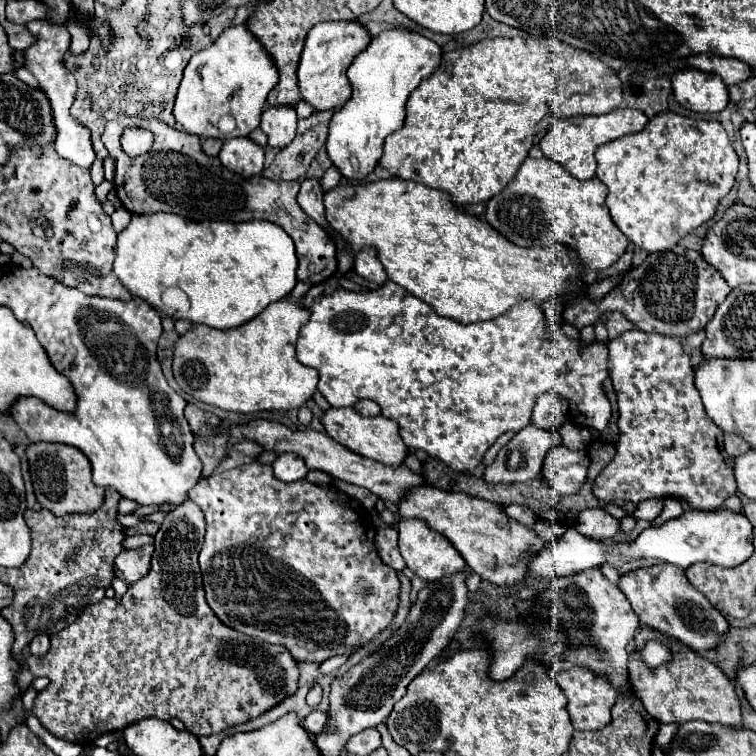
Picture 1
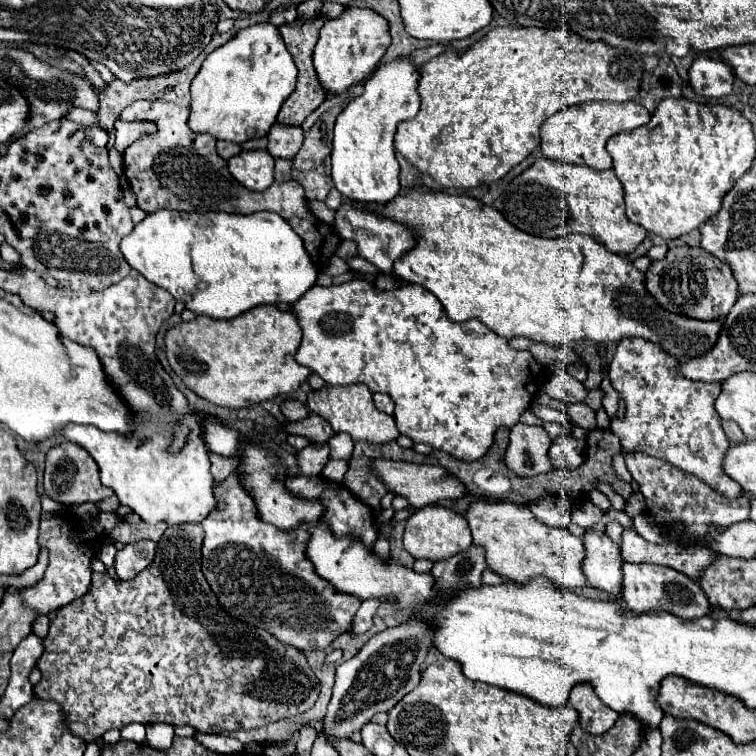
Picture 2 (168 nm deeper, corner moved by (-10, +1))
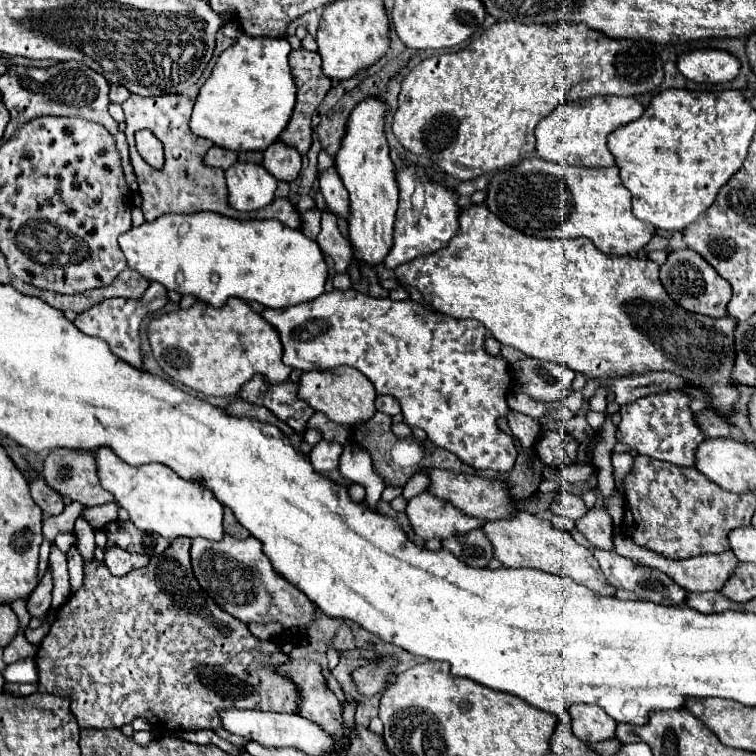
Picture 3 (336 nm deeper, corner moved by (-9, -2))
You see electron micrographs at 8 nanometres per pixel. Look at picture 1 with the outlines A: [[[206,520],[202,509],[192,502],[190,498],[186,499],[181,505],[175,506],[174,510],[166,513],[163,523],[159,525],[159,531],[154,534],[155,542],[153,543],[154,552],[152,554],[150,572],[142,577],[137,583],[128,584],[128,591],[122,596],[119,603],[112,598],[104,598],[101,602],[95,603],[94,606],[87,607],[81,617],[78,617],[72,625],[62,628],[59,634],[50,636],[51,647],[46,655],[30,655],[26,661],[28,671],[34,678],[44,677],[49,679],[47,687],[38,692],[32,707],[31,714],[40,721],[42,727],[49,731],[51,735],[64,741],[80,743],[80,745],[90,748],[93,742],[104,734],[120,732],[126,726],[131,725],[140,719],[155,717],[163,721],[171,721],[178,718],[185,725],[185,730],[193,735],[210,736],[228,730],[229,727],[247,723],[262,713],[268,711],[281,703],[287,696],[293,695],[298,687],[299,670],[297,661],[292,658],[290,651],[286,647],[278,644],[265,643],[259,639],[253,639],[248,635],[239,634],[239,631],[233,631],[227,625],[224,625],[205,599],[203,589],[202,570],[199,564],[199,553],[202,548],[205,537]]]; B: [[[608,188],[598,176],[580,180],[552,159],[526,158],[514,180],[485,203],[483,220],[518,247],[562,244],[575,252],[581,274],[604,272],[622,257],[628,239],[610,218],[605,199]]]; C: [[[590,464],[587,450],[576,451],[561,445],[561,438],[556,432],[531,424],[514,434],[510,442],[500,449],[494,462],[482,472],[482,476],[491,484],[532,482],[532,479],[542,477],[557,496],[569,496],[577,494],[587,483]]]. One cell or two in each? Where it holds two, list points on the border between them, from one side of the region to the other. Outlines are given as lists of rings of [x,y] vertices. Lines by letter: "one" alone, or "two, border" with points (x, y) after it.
A: one
B: one
C: two, border (560, 445), (558, 444), (545, 457), (542, 476)

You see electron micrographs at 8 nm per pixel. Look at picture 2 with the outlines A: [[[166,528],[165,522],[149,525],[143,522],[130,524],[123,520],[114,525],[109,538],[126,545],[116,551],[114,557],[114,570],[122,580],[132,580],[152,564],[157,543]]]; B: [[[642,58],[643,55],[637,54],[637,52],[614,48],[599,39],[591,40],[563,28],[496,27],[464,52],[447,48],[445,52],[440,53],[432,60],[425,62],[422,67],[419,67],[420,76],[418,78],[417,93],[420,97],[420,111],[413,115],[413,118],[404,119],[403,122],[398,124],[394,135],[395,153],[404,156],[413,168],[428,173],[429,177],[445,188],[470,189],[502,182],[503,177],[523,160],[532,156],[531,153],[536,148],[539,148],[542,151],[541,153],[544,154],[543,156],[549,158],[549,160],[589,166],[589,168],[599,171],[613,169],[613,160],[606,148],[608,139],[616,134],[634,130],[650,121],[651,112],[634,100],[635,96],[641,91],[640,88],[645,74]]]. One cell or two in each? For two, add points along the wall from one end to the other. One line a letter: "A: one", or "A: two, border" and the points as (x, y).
A: two, border (156, 543), (153, 540), (140, 539), (126, 545)
B: two, border (633, 100), (590, 100), (559, 109), (550, 115), (539, 127), (539, 147)

